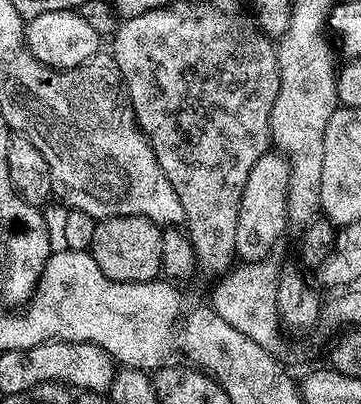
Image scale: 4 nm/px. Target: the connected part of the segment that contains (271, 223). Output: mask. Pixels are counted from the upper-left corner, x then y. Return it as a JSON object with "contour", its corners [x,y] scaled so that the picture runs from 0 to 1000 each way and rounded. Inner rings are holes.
{"contour":[[[742,381],[701,401],[701,421],[690,421],[690,450],[679,450],[679,480],[668,480],[668,530],[657,530],[657,609],[651,631],[673,649],[731,644],[765,621],[762,601],[801,564],[795,542],[795,463],[801,460],[801,416],[792,399],[770,381]]]}

